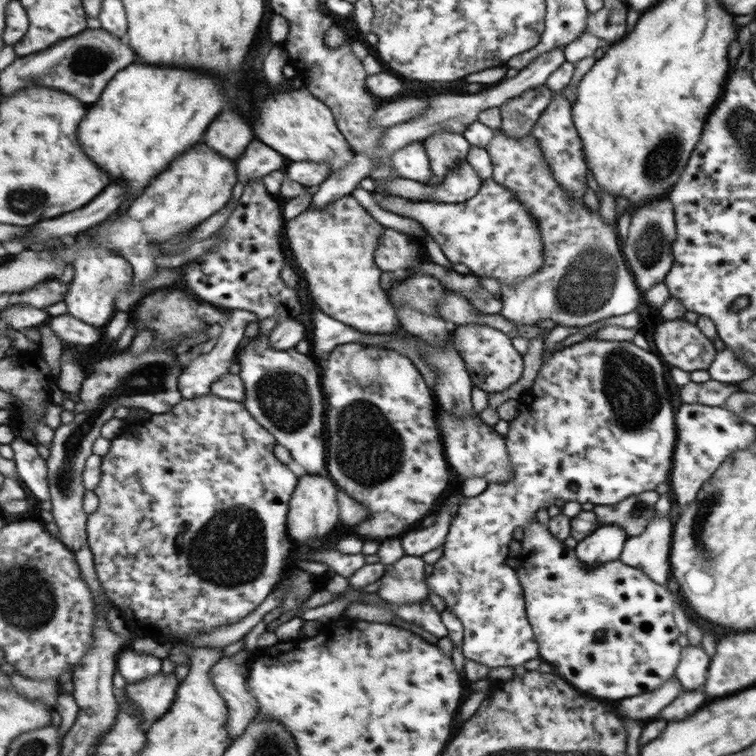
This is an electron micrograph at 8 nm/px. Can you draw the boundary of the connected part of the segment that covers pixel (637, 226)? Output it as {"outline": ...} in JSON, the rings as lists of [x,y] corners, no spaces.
{"outline":[[[668,196],[660,197],[660,201],[653,201],[650,205],[643,205],[638,208],[631,216],[631,222],[628,230],[628,236],[624,240],[624,254],[627,255],[628,262],[635,274],[636,282],[640,286],[640,290],[650,290],[652,286],[658,282],[665,281],[667,274],[672,268],[672,243],[676,239],[676,218],[674,216],[673,205]]]}

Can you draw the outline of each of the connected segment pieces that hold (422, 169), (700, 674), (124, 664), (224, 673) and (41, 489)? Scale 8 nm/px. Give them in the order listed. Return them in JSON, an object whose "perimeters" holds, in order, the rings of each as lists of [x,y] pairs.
{"perimeters":[[[[416,140],[408,145],[396,150],[392,154],[392,167],[400,173],[400,177],[425,186],[432,178],[430,169],[430,159],[426,155],[423,140]]],[[[688,646],[683,649],[681,659],[676,667],[676,678],[680,680],[682,691],[690,692],[703,687],[706,682],[711,658],[702,646]]],[[[127,646],[119,654],[119,669],[127,681],[144,683],[163,672],[164,661],[154,654],[138,654],[131,646]]],[[[242,649],[234,656],[224,656],[214,668],[212,668],[212,677],[214,678],[216,688],[220,694],[226,698],[228,706],[230,706],[230,721],[228,721],[228,730],[232,736],[232,742],[236,742],[240,736],[246,734],[249,726],[260,714],[260,702],[254,696],[252,688],[249,687],[249,678],[252,675],[252,667],[254,661],[258,658],[258,652]]],[[[16,438],[11,446],[15,451],[21,483],[26,484],[42,501],[52,501],[49,461],[38,452],[36,443]]]]}

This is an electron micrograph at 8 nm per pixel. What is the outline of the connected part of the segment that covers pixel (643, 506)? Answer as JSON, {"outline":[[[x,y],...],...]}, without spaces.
{"outline":[[[652,490],[628,497],[618,504],[608,507],[595,505],[593,511],[594,514],[597,514],[599,526],[616,524],[616,526],[622,526],[622,530],[628,534],[628,537],[632,537],[644,532],[648,520],[655,512],[655,504],[658,499],[659,494]]]}

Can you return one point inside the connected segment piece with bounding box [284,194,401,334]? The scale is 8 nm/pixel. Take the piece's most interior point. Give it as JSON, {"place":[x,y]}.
{"place":[339,242]}

